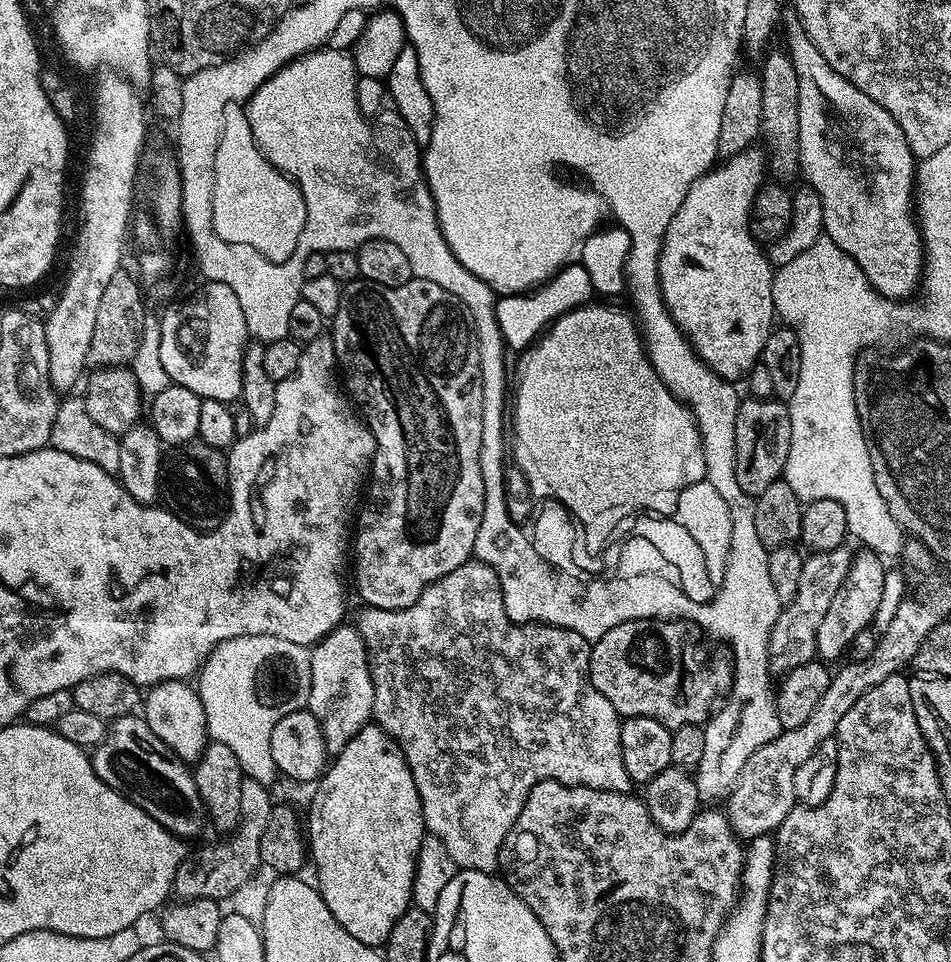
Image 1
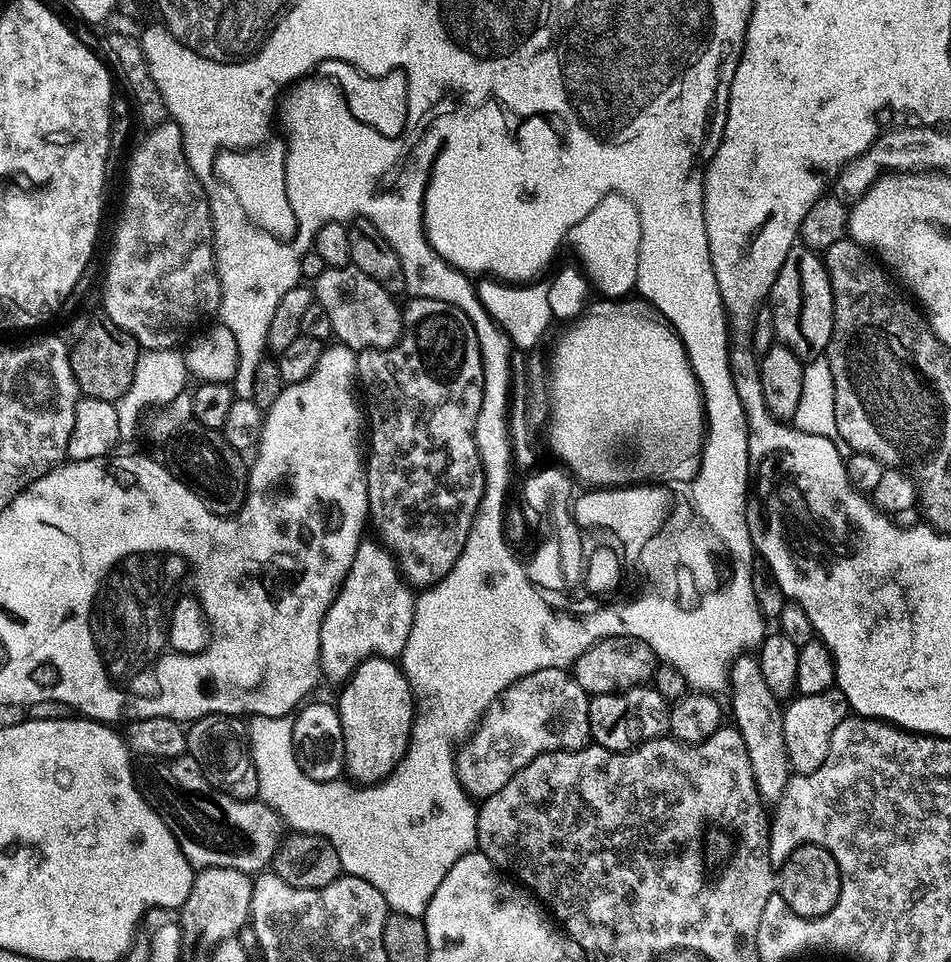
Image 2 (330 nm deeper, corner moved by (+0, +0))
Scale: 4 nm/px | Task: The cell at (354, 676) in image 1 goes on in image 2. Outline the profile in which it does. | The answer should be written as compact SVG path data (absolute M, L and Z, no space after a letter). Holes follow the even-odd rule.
M361 539L354 560L324 615L320 631L320 670L325 681L343 685L369 656L396 658L410 638L416 596L400 574L395 556L375 539Z

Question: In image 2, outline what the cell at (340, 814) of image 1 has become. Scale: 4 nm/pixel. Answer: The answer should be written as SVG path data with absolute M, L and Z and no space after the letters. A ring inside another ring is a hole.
M369 656L353 670L339 692L338 711L344 735L344 767L347 775L361 785L379 782L395 768L396 763L404 757L404 751L408 749L408 738L412 734L414 719L414 689L405 676L403 667L395 659Z

